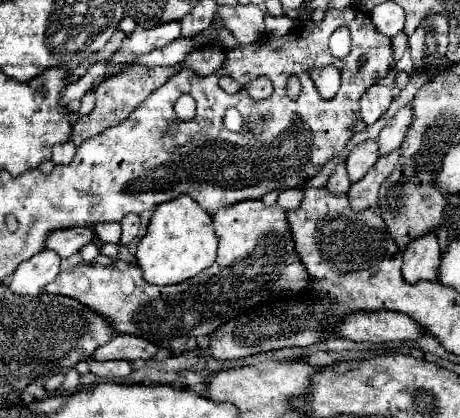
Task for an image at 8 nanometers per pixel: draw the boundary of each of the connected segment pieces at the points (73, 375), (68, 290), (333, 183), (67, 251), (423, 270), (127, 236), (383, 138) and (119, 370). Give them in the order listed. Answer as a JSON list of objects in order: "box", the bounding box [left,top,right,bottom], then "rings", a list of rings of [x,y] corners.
[{"box":[61,368,79,392],"rings":[[[71,368],[67,374],[65,374],[65,380],[61,384],[67,392],[75,392],[79,388],[79,372],[75,368]]]},{"box":[45,200,311,352],"rings":[[[243,200],[219,208],[213,214],[213,226],[219,238],[217,260],[183,284],[163,288],[147,284],[139,266],[99,254],[93,262],[81,262],[61,272],[47,284],[45,292],[81,302],[103,316],[115,334],[133,334],[173,352],[183,352],[189,338],[213,334],[251,306],[281,298],[301,298],[311,292],[311,278],[295,252],[287,212],[281,206]]]},{"box":[327,160,351,194],"rings":[[[341,160],[337,166],[335,166],[335,172],[331,174],[329,182],[327,182],[327,190],[329,192],[335,192],[335,194],[345,194],[351,186],[351,180],[349,180],[349,174],[347,174],[347,168],[345,168],[345,160]]]},{"box":[45,226,93,258],"rings":[[[75,226],[75,228],[63,228],[63,230],[49,232],[45,240],[45,248],[55,250],[61,258],[69,258],[71,254],[79,252],[89,242],[93,242],[93,232],[85,226]]]},{"box":[403,232,441,284],"rings":[[[435,232],[419,236],[403,250],[403,278],[411,284],[419,280],[435,280],[435,270],[441,258]]]},{"box":[121,214,139,246],"rings":[[[127,214],[127,216],[121,220],[121,226],[123,226],[121,244],[123,244],[123,246],[129,246],[129,244],[133,242],[133,238],[137,236],[137,232],[139,232],[139,216],[137,216],[137,214]]]},{"box":[379,104,413,156],"rings":[[[411,104],[401,106],[399,112],[387,122],[387,126],[379,134],[379,154],[381,156],[385,156],[401,146],[411,122],[413,122],[413,106]]]},{"box":[87,358,131,378],"rings":[[[93,358],[87,360],[89,372],[99,378],[125,378],[131,374],[131,364],[125,360],[113,360],[113,362],[97,362]]]}]

